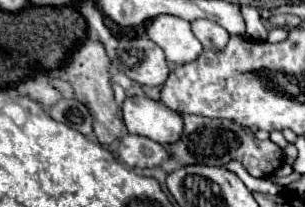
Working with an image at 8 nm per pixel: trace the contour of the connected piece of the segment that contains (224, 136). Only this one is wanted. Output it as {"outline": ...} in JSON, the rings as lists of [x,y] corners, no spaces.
{"outline":[[[181,114],[183,118],[183,134],[177,142],[167,144],[169,156],[179,166],[193,166],[193,164],[205,164],[205,166],[225,166],[231,160],[237,160],[245,166],[245,170],[255,178],[267,178],[273,174],[275,166],[283,164],[283,150],[279,148],[277,158],[277,144],[271,140],[257,140],[255,134],[247,128],[241,128],[233,120],[217,120],[217,118],[205,118],[205,116],[191,116]]]}

